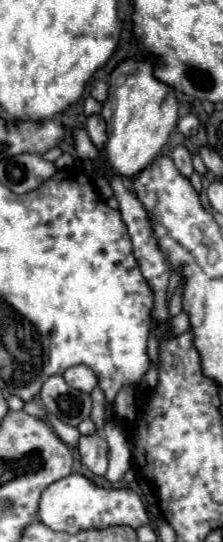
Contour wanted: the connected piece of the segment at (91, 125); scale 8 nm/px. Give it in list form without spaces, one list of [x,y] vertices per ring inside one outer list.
[[[91,114],[87,118],[87,124],[85,124],[85,130],[91,138],[91,142],[97,146],[97,148],[103,148],[103,144],[107,144],[107,132],[105,132],[105,120],[101,114]]]

